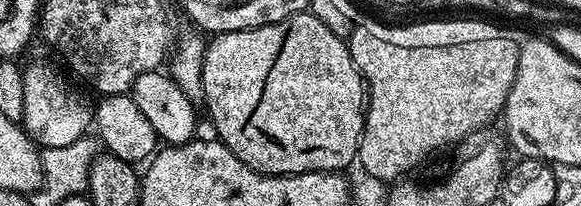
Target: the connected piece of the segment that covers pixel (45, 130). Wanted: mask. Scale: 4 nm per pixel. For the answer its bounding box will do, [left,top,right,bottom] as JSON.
[21,61,94,149]

